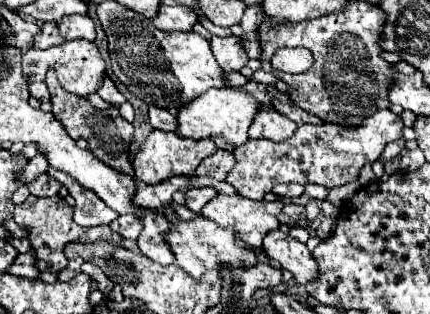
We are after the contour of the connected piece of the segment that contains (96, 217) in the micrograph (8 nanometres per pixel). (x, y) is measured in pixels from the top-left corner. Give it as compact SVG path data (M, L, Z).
M47 168L47 174L55 180L59 180L67 192L75 198L75 222L81 226L97 226L97 224L111 224L119 214L115 214L115 210L107 208L101 198L95 198L95 194L91 194L91 190L79 186L73 178L69 178L67 174L63 174L61 170L55 168Z

